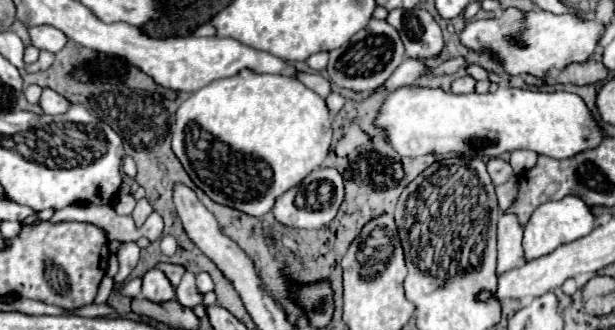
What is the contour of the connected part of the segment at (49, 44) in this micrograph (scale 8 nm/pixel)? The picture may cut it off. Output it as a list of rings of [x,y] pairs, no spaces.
[[[38,25],[38,27],[30,27],[30,43],[36,45],[38,49],[46,49],[46,51],[52,51],[52,53],[58,53],[68,37],[64,31],[58,31],[50,25]]]

